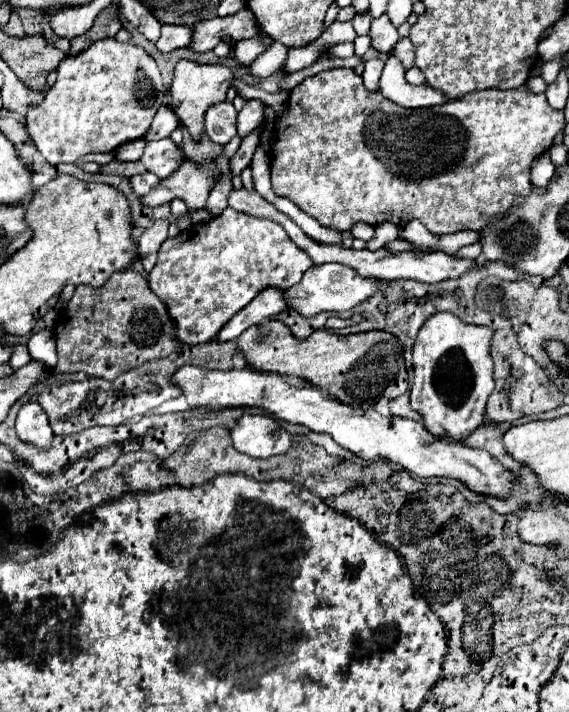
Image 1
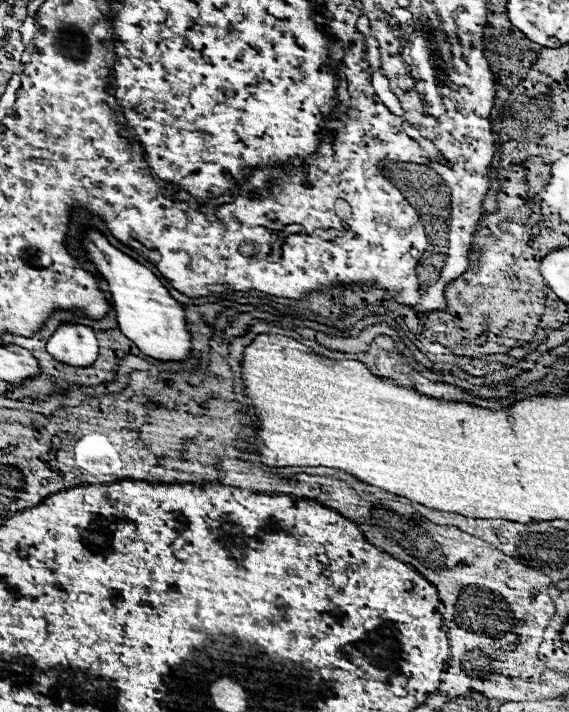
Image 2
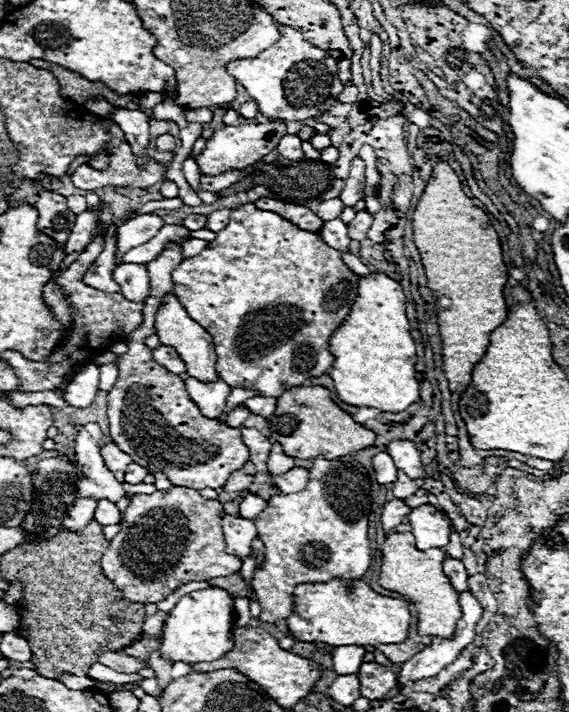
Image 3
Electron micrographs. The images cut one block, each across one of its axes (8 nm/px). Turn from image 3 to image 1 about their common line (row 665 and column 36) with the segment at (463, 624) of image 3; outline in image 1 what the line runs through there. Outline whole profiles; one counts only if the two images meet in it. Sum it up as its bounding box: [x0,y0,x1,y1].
[16,402,54,450]

